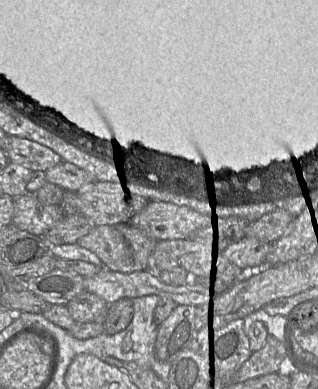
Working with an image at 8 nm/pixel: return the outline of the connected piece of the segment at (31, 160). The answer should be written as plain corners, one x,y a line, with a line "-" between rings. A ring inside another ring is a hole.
7,135
1,148
9,162
20,164
32,171
45,172
63,161
52,149
18,136

